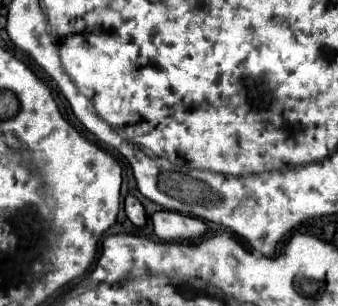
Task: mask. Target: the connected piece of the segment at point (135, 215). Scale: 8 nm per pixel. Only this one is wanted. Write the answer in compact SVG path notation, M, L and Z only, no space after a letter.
M126 196L126 200L124 200L124 210L126 210L126 214L128 214L128 218L130 218L132 224L136 224L136 226L144 226L144 224L146 224L146 218L148 218L148 216L146 216L144 206L140 204L138 198Z

